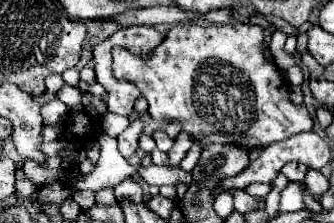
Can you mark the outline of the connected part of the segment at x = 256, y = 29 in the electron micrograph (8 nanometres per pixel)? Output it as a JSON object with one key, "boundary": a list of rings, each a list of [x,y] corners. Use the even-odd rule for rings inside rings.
{"boundary":[[[235,22],[235,24],[225,24],[225,26],[197,26],[197,24],[181,24],[181,26],[173,26],[165,40],[155,48],[151,50],[149,54],[145,56],[137,56],[135,52],[127,50],[127,48],[121,48],[121,46],[115,46],[113,48],[113,74],[117,80],[129,80],[133,82],[141,96],[149,102],[149,114],[155,122],[177,122],[181,124],[181,130],[191,134],[193,142],[199,142],[201,148],[207,148],[211,144],[231,144],[231,146],[243,146],[247,150],[259,150],[259,148],[265,148],[267,144],[271,142],[277,142],[277,140],[285,140],[289,136],[295,136],[295,134],[301,134],[301,132],[309,132],[313,128],[313,120],[311,120],[311,114],[309,110],[305,108],[305,104],[293,104],[291,98],[289,98],[289,90],[287,90],[287,82],[285,78],[281,76],[281,72],[277,68],[273,68],[271,64],[265,62],[265,56],[261,52],[261,46],[263,46],[263,28],[261,26],[253,26],[253,24],[241,24],[241,22]]]}

